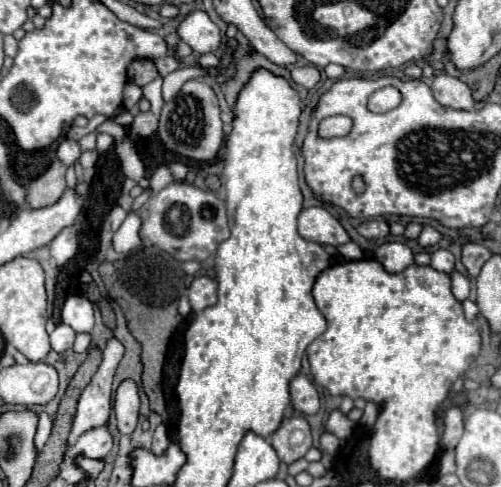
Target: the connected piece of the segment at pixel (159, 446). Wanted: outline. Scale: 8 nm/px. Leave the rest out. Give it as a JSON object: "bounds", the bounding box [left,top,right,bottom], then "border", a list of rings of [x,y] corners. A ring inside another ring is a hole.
{"bounds":[153,423,171,454],"border":[[[165,423],[159,424],[153,434],[153,454],[163,454],[169,446],[171,438]]]}

